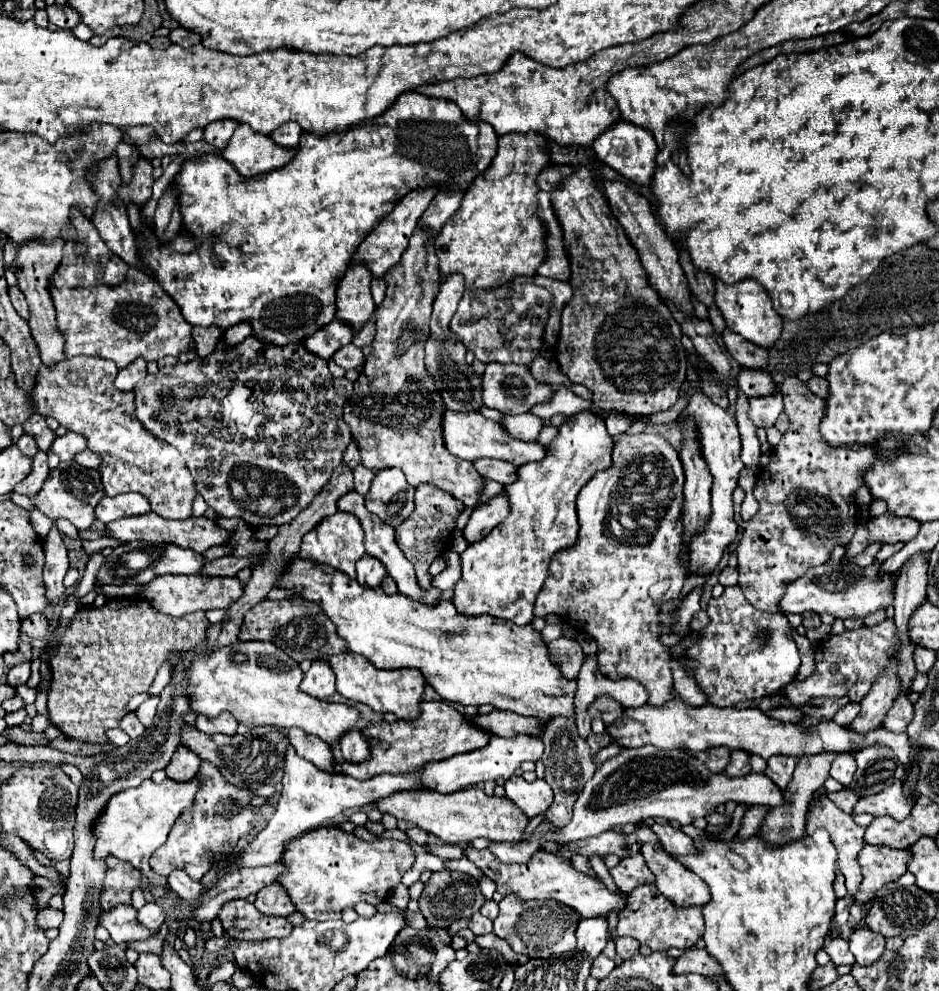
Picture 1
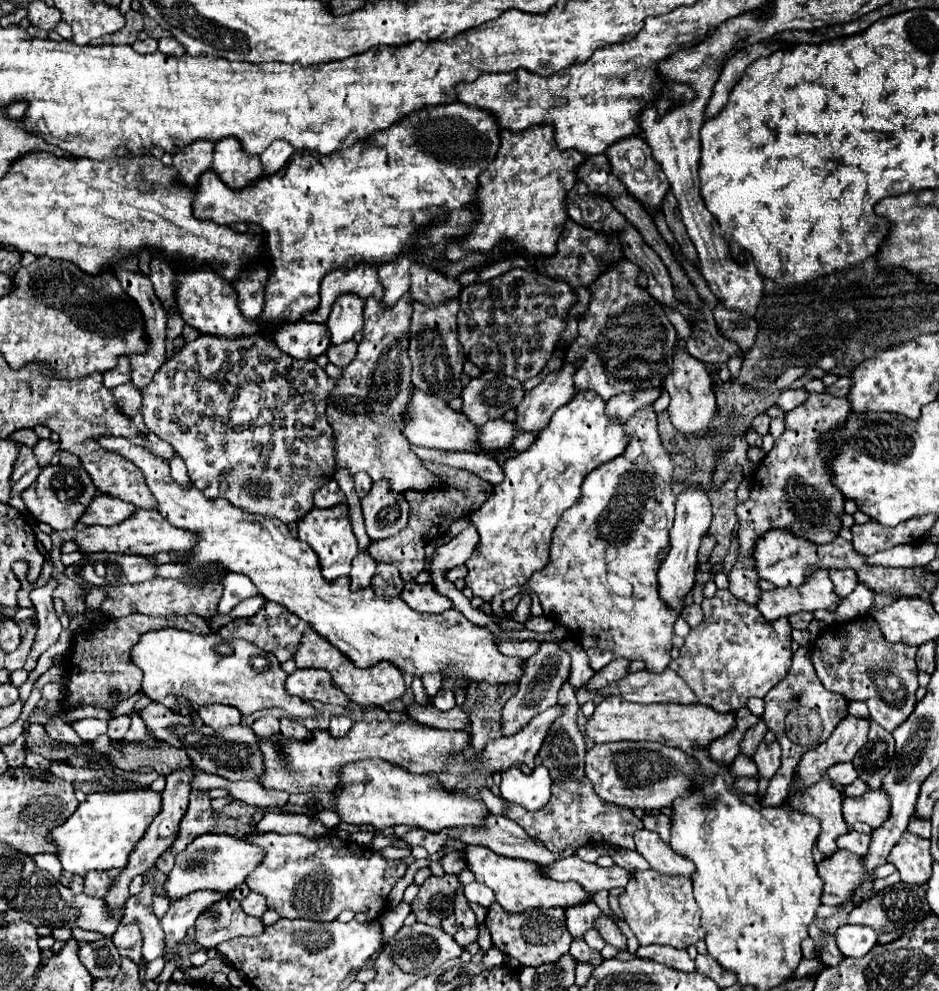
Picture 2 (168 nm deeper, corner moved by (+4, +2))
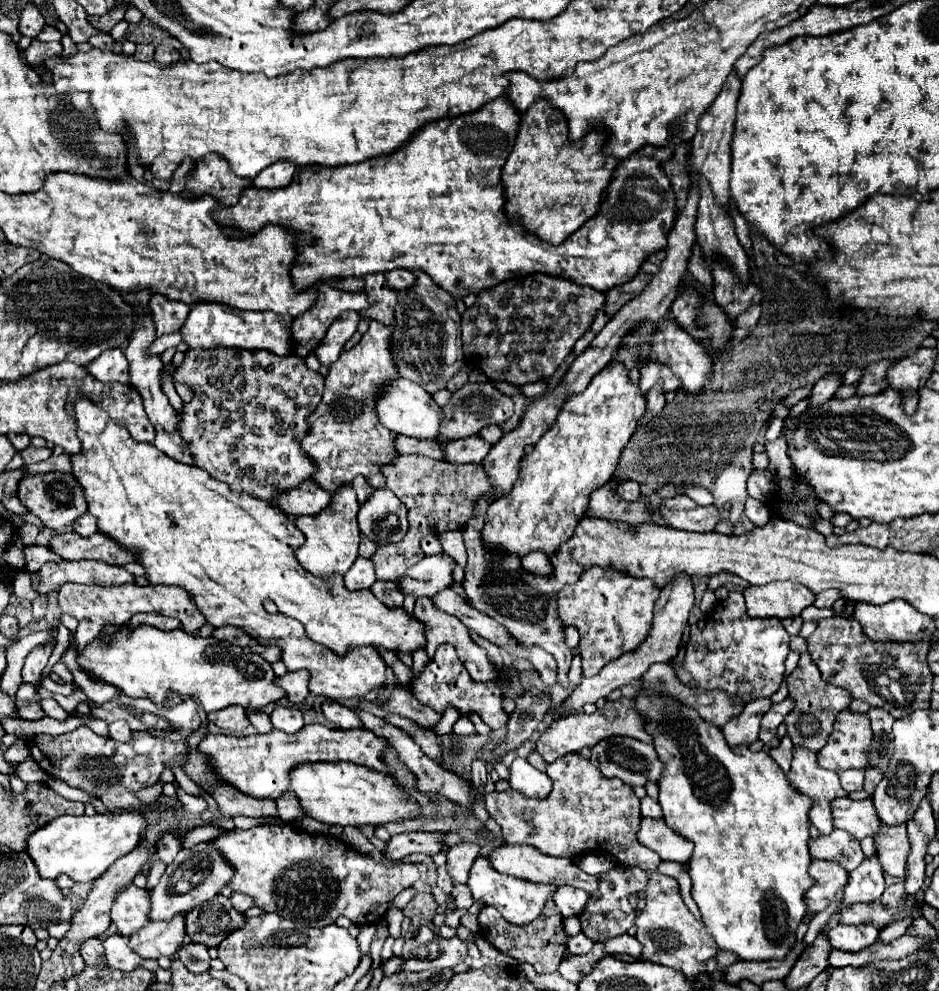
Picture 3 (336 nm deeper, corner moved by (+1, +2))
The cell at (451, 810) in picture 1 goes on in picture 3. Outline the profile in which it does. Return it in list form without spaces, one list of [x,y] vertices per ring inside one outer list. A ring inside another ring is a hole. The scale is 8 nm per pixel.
[[[348,762],[298,764],[290,772],[290,786],[302,812],[326,824],[384,826],[388,822],[402,822],[420,814],[420,806],[408,798],[390,776]]]

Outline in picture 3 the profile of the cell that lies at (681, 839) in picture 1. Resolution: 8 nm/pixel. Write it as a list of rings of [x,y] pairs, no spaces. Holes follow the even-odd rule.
[[[644,796],[644,798],[642,798],[642,816],[662,818],[662,808],[660,808],[660,804],[658,804],[654,798]]]

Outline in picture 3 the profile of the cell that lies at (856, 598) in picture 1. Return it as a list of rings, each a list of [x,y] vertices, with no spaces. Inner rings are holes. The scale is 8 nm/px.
[[[794,580],[772,582],[766,586],[748,586],[744,592],[748,616],[752,618],[790,618],[800,616],[814,602],[814,594]]]

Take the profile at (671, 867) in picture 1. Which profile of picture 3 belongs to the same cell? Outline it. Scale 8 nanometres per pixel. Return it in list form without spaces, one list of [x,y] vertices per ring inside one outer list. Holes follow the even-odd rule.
[[[642,818],[638,840],[640,844],[654,850],[662,860],[674,860],[680,864],[690,860],[694,848],[690,840],[684,840],[684,836],[676,836],[676,832],[672,832],[672,828],[668,828],[662,820]]]

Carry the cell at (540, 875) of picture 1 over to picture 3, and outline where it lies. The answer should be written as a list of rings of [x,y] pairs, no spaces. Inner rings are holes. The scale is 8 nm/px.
[[[484,856],[476,858],[474,866],[470,868],[470,876],[468,876],[466,886],[470,888],[470,894],[472,894],[474,900],[484,902],[486,906],[494,906],[502,914],[504,920],[508,920],[510,924],[518,924],[518,926],[534,920],[542,912],[546,898],[554,896],[554,892],[556,892],[554,886],[530,884],[526,880],[520,880],[520,878],[514,878],[514,876],[508,876],[508,874],[500,874],[490,866],[490,862]]]

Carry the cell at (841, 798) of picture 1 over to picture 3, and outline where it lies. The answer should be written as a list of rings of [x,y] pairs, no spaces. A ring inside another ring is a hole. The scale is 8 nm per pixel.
[[[868,768],[866,770],[866,780],[864,780],[864,790],[868,792],[868,794],[872,794],[874,792],[874,788],[878,786],[878,782],[884,778],[884,772],[882,770],[878,770],[878,768]]]

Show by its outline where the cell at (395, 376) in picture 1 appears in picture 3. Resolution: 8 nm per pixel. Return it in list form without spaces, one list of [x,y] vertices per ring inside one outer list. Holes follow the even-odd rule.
[[[370,322],[362,340],[352,350],[342,352],[324,378],[320,406],[308,420],[310,430],[300,442],[300,448],[304,448],[316,464],[316,476],[312,476],[312,480],[328,492],[334,492],[340,484],[352,482],[356,476],[364,476],[372,488],[384,488],[386,482],[380,474],[380,466],[398,456],[394,450],[394,434],[376,420],[374,410],[380,388],[388,384],[388,380],[398,378],[390,354],[390,336],[392,326]]]

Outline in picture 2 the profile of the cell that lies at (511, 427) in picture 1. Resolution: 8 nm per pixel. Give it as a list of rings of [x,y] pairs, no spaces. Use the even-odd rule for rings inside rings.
[[[497,418],[481,426],[479,440],[485,450],[499,450],[499,448],[509,448],[519,434],[521,432],[517,432],[517,426],[513,422]]]

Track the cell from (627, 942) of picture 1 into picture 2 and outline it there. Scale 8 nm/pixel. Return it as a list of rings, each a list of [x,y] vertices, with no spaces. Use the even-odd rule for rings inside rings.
[[[601,916],[597,920],[597,930],[601,932],[601,936],[603,936],[603,940],[607,944],[611,944],[611,946],[615,946],[619,950],[627,950],[627,938],[623,936],[623,932],[617,928],[617,924],[611,918]]]

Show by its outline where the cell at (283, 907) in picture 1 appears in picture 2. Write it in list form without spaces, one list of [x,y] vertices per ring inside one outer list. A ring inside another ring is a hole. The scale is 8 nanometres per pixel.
[[[251,892],[251,894],[241,902],[241,906],[243,906],[243,910],[245,910],[247,914],[259,916],[259,918],[269,910],[265,896],[259,896],[259,892]]]

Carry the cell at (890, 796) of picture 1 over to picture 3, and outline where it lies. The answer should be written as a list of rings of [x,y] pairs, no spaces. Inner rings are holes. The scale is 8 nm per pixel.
[[[836,798],[832,800],[832,822],[834,828],[842,828],[852,834],[856,840],[872,836],[880,828],[872,800],[852,800]]]

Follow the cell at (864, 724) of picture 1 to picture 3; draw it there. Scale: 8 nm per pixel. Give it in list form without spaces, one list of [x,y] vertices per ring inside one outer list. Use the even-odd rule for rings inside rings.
[[[846,708],[846,712],[840,712],[834,722],[834,730],[828,738],[828,744],[820,750],[820,766],[828,768],[832,772],[844,772],[844,770],[864,770],[868,768],[868,750],[872,742],[872,728],[866,714],[856,714]]]

